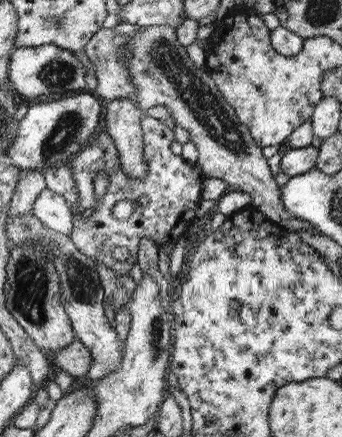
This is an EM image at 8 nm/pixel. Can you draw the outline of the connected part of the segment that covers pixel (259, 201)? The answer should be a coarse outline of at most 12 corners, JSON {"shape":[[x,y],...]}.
{"shape":[[167,24],[140,27],[125,61],[143,111],[189,130],[208,177],[250,194],[290,231],[268,159],[216,79]]}

